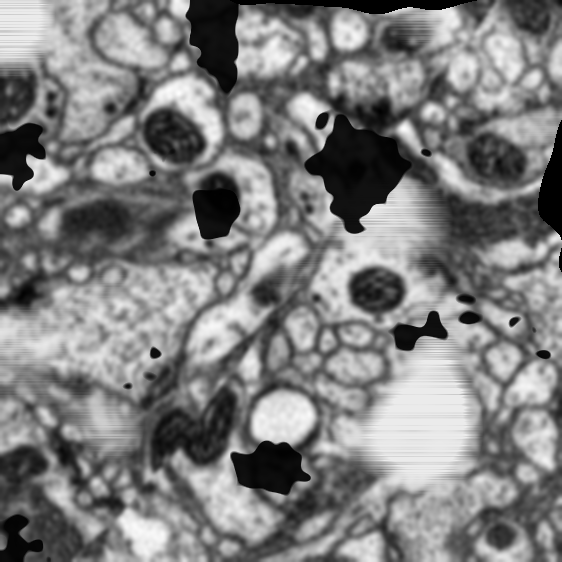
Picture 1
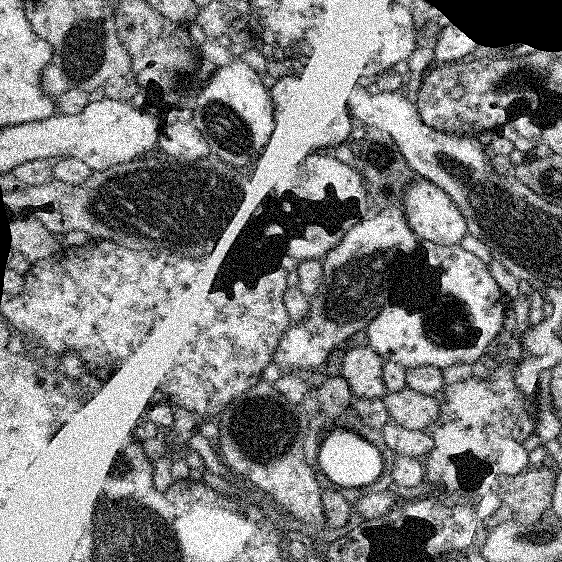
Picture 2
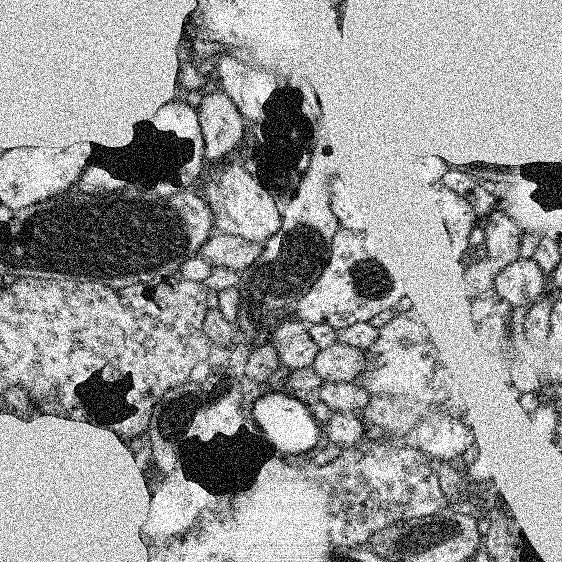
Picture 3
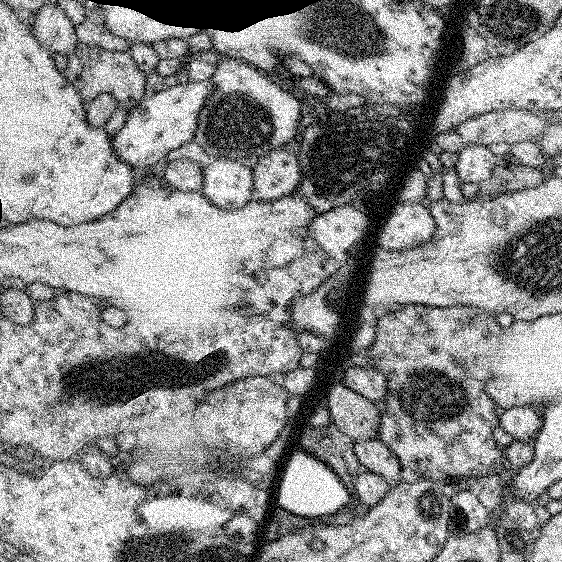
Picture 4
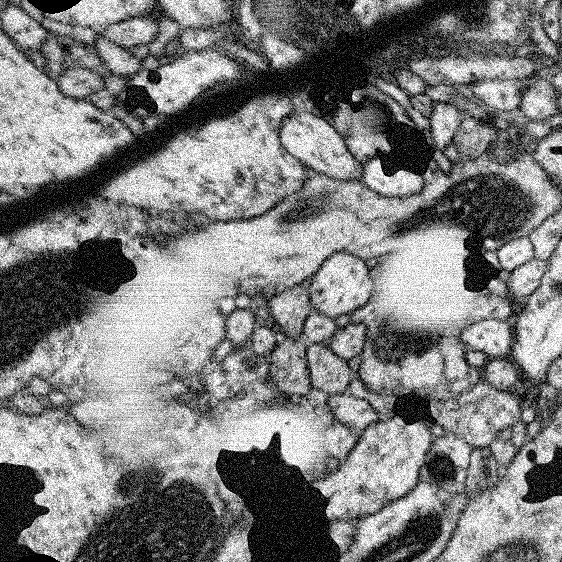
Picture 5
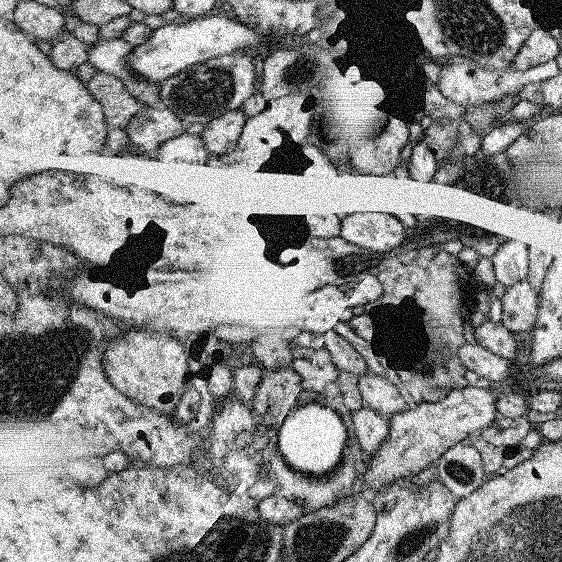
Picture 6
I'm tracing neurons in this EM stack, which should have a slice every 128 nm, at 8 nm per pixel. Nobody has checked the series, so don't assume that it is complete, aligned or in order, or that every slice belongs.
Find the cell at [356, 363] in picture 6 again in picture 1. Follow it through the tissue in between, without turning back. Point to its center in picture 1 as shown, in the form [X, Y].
[355, 367]

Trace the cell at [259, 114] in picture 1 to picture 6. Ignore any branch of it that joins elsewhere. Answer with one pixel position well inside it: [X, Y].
[222, 133]

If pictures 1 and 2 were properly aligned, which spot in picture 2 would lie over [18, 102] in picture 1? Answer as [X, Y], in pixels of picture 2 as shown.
[89, 65]

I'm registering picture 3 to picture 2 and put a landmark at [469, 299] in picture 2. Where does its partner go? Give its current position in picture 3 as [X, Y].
[452, 220]

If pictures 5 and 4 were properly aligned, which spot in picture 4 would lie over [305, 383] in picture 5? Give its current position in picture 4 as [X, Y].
[327, 425]

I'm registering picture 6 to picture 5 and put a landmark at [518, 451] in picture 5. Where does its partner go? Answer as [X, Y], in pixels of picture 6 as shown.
[527, 454]

